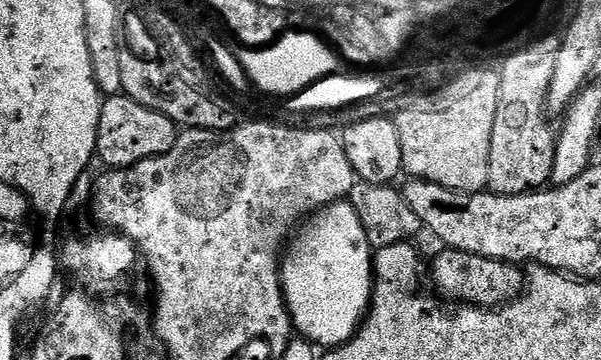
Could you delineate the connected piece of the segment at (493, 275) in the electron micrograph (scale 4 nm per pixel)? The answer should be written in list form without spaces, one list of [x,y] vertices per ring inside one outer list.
[[[445,248],[440,252],[444,253],[438,254],[432,261],[432,281],[436,284],[435,292],[441,298],[449,297],[450,300],[456,301],[452,303],[499,307],[508,304],[509,301],[515,301],[526,288],[525,270],[511,261],[495,261],[457,249]]]

